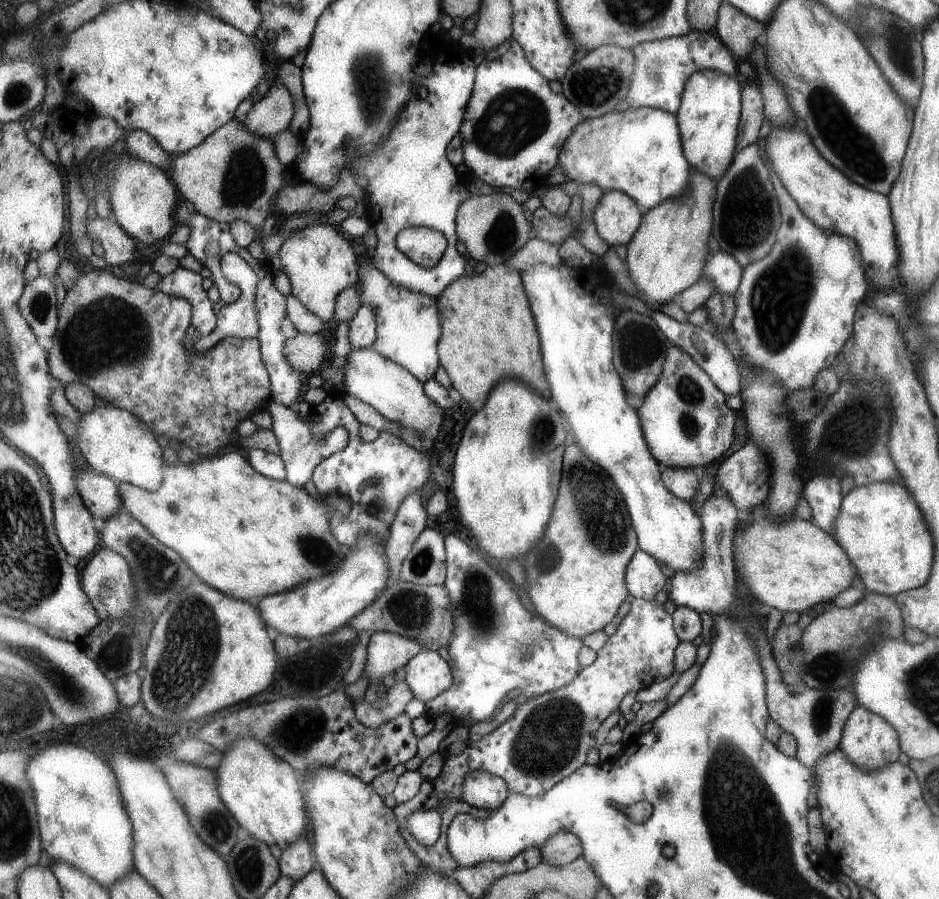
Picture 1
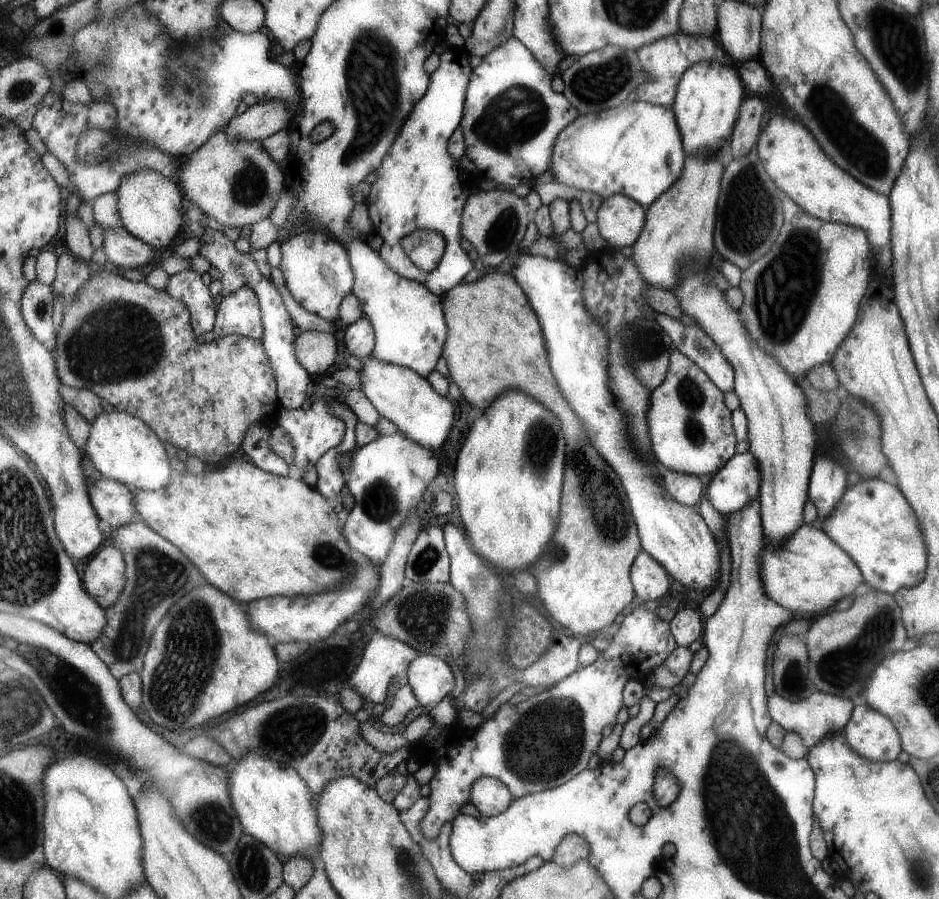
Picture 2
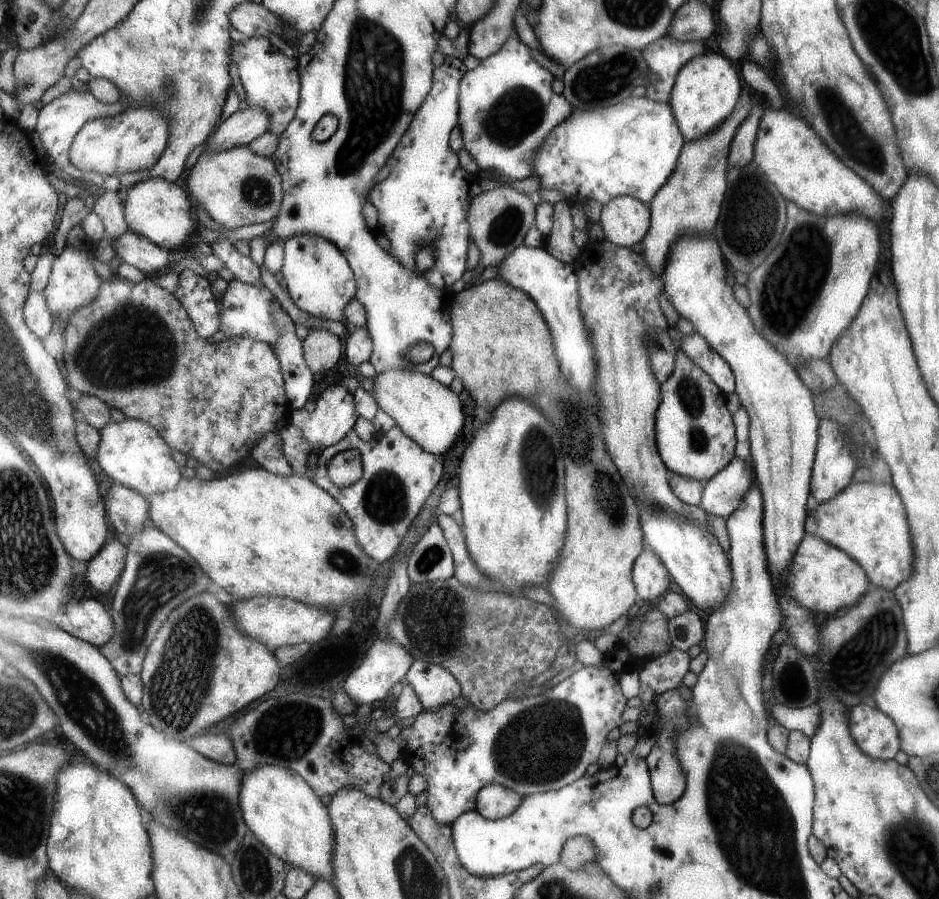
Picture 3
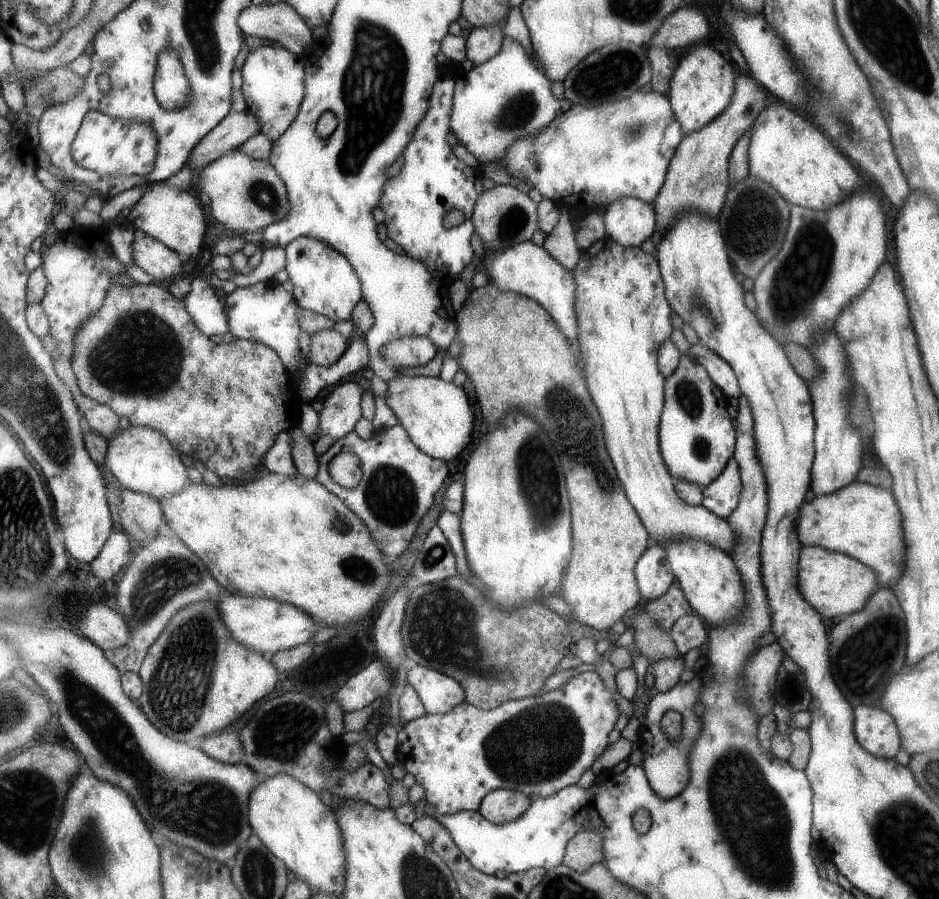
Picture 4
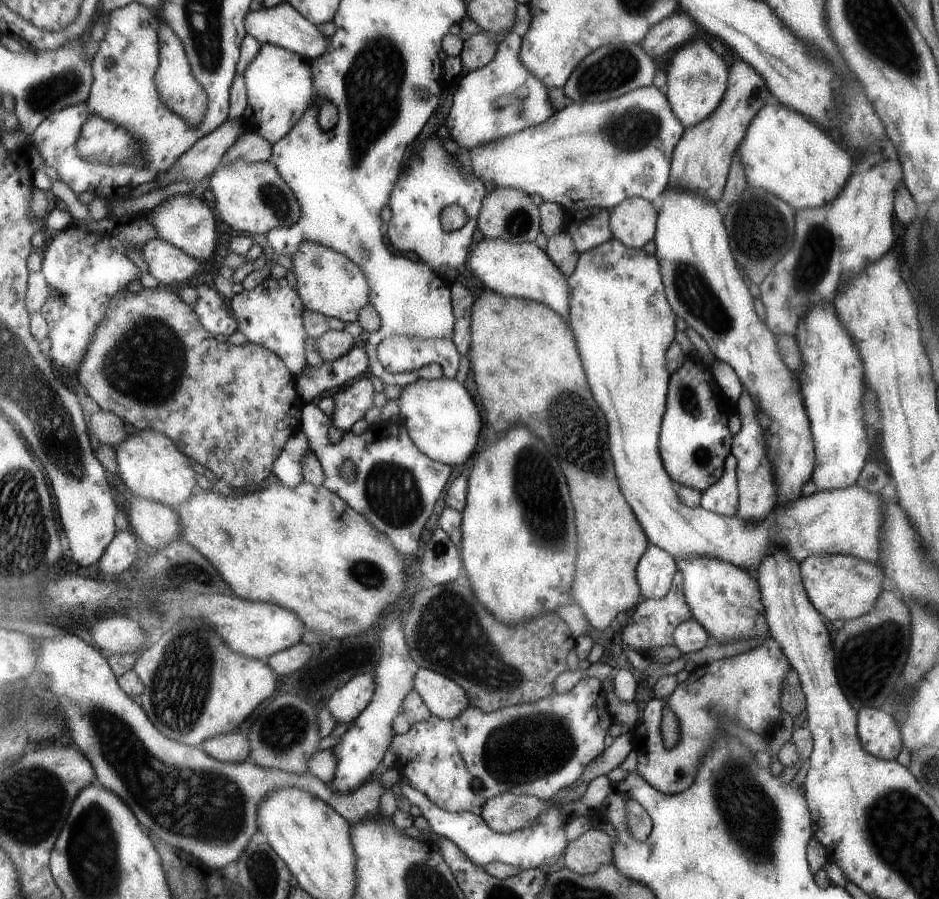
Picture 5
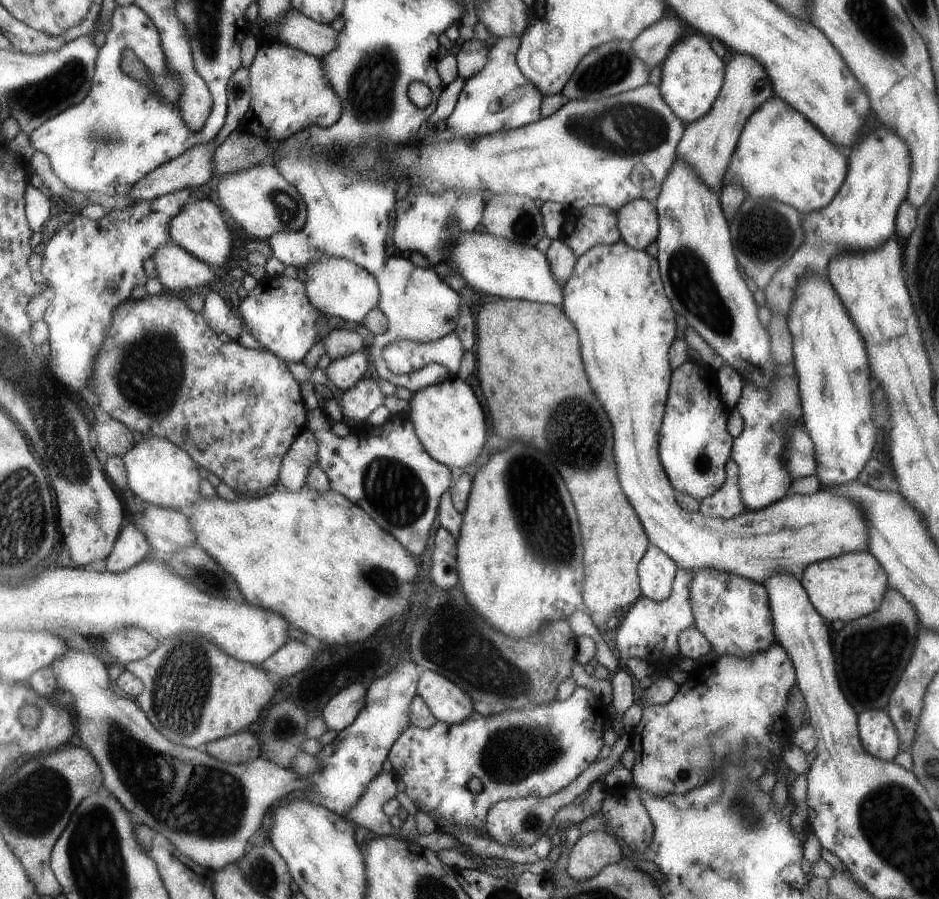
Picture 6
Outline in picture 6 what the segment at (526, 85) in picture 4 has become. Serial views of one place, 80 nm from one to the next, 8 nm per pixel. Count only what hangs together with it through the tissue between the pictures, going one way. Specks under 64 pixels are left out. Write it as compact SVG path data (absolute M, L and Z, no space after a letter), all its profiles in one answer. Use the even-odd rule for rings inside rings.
M500 37L491 47L485 68L465 82L455 109L447 118L447 128L463 137L493 134L514 129L541 118L541 104L545 96L521 70L518 52L522 37Z

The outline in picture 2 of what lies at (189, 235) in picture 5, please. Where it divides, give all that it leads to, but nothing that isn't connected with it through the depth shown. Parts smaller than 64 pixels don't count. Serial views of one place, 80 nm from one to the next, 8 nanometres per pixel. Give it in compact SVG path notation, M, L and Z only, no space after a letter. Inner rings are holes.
M146 170L125 177L119 187L119 208L123 226L137 238L148 242L155 249L167 248L181 234L185 216L183 216L183 194L175 181L164 174Z

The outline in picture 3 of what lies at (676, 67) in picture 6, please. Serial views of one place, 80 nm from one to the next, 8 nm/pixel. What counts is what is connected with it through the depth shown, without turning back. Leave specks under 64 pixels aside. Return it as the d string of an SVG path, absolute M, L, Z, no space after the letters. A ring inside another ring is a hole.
M707 51L690 58L674 78L669 100L675 122L685 142L694 141L707 133L713 133L730 116L741 96L741 82L737 70L727 58L719 53Z

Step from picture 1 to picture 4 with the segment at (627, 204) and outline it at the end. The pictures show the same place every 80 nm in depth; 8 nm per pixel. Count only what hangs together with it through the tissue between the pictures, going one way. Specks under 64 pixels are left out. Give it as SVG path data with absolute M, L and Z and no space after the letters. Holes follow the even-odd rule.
M619 197L605 212L607 236L624 247L639 247L651 238L656 229L656 216L652 203L635 197Z

